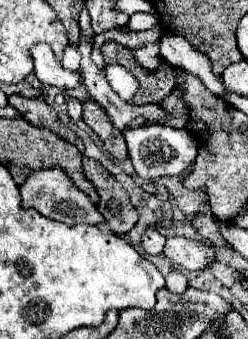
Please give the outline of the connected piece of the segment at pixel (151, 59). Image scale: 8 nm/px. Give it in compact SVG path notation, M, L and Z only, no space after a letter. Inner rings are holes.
M159 41L135 49L135 57L139 59L139 63L145 69L157 69L157 65L159 65Z

